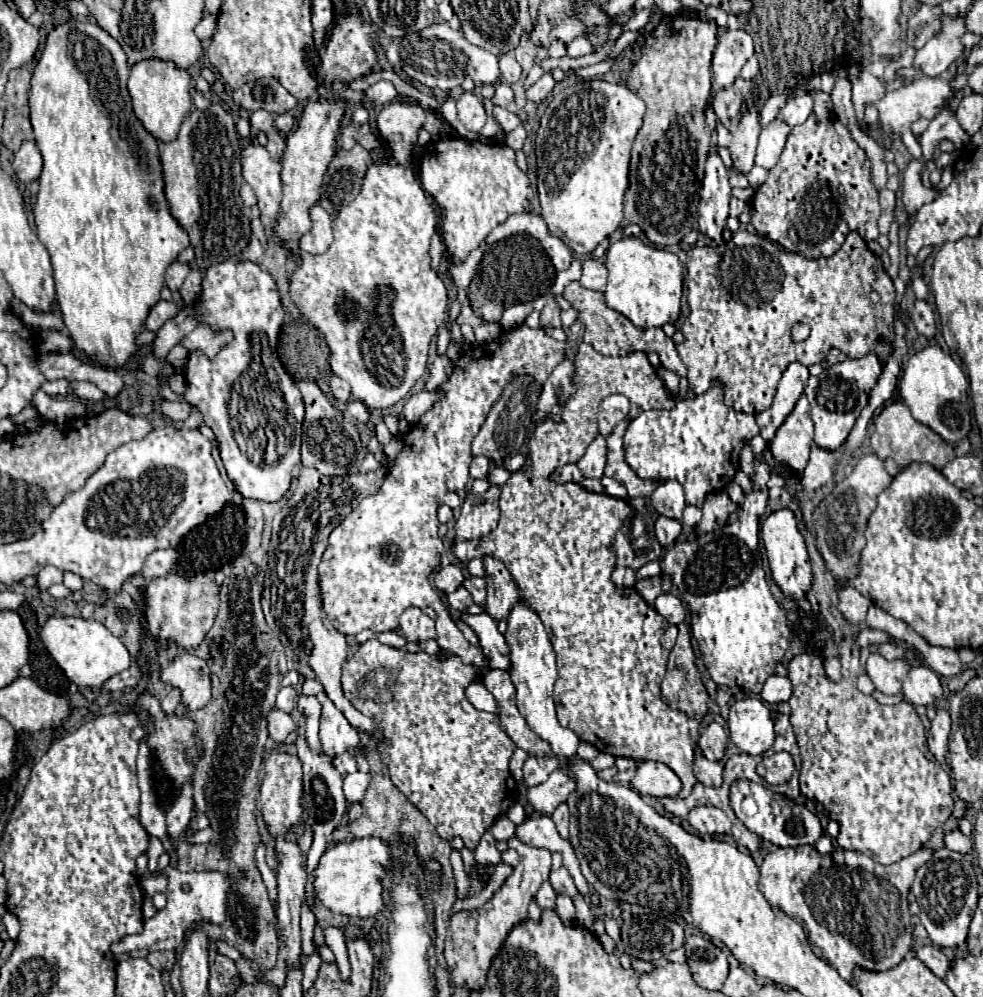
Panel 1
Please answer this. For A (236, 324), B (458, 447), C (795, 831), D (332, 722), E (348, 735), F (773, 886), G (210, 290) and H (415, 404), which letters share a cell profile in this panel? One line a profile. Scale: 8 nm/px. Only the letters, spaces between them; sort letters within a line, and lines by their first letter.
A G
B
C
D E
F
H

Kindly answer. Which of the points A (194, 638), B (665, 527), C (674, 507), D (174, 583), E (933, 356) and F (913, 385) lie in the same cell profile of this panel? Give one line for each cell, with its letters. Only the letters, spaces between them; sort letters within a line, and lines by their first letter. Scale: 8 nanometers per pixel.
A D
B
C
E F

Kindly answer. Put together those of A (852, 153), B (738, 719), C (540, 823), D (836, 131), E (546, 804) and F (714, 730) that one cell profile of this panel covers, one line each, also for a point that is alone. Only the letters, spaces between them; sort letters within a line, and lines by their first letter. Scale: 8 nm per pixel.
A D
B
C
E
F

